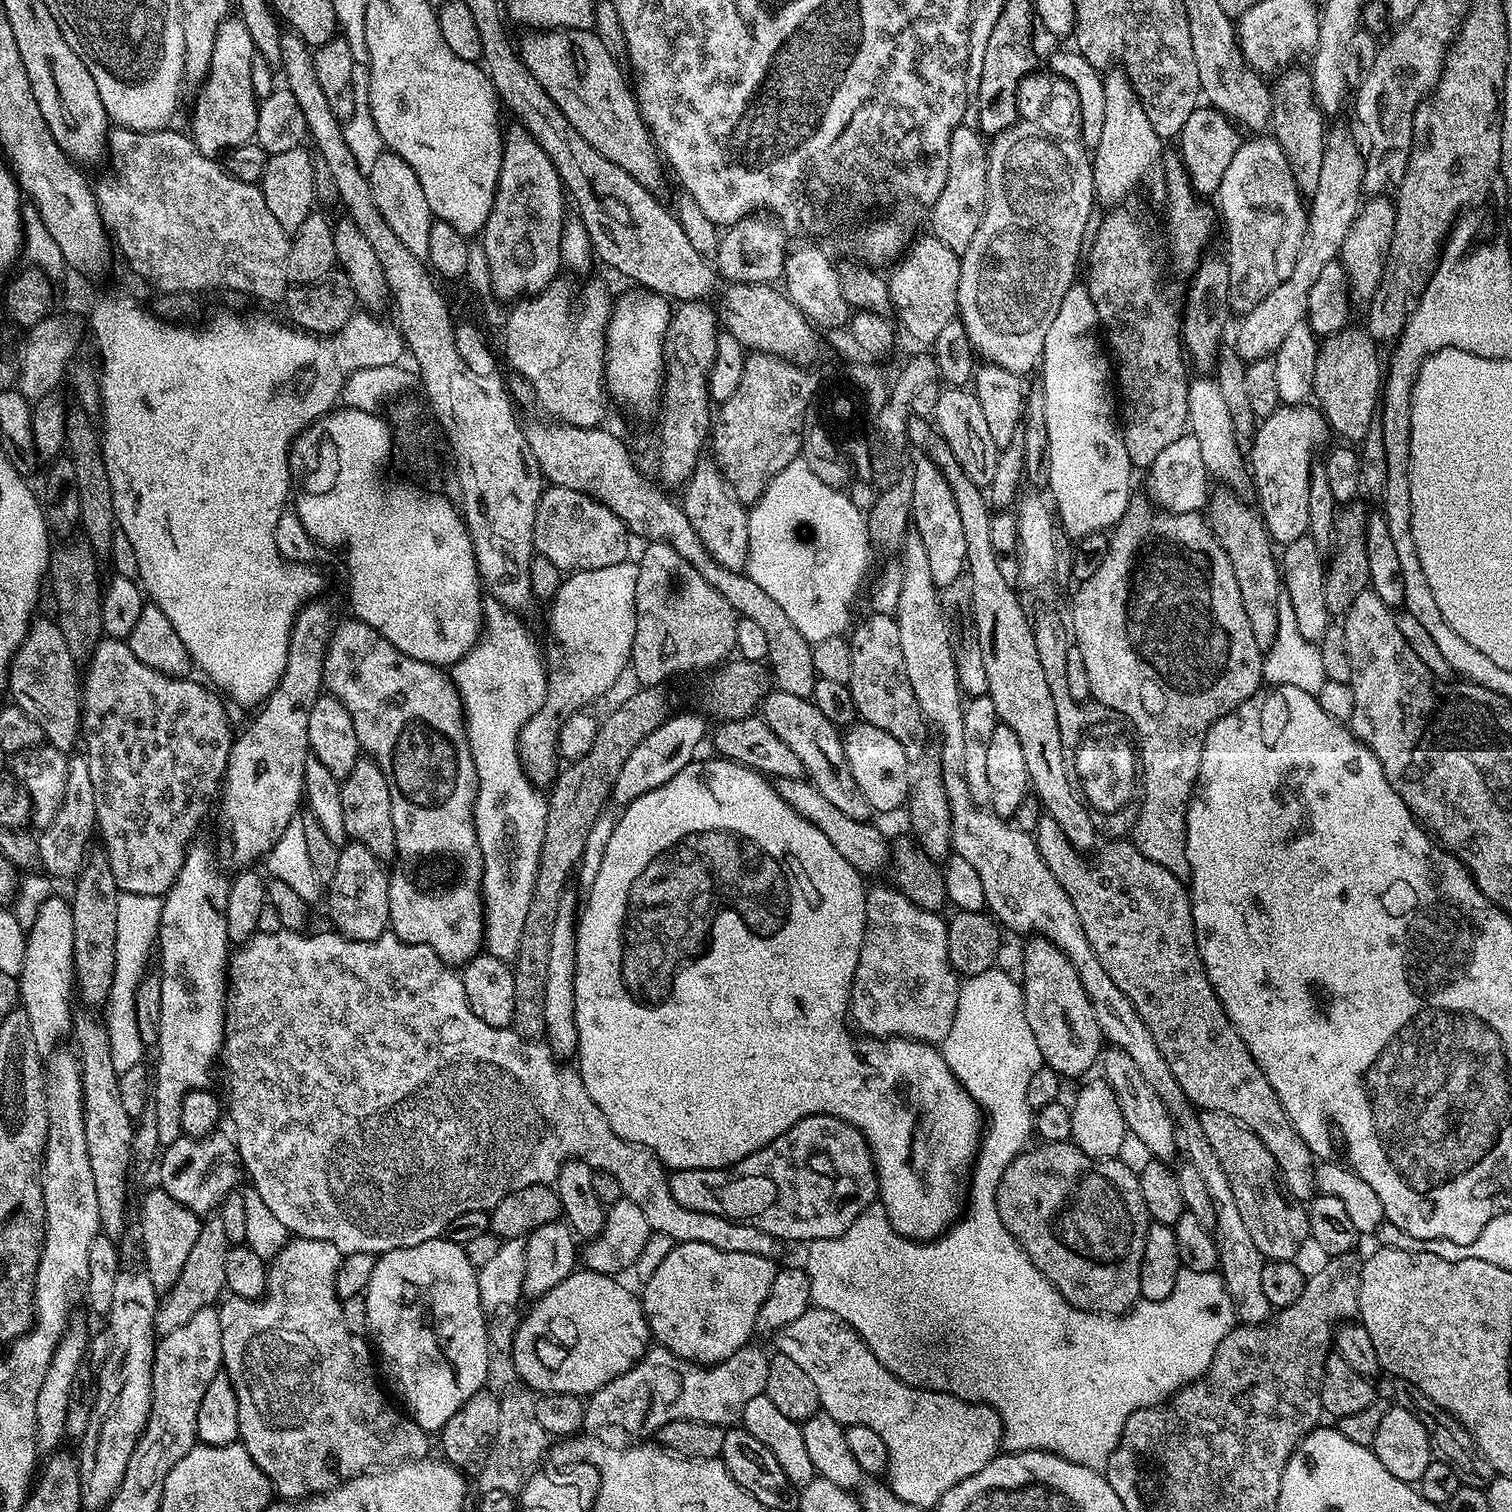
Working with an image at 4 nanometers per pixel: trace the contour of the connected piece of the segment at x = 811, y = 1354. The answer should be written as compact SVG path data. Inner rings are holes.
M809 1307L802 1318L794 1318L794 1322L779 1329L778 1336L779 1351L794 1358L794 1362L798 1362L798 1366L810 1374L810 1382L814 1382L814 1390L818 1390L823 1411L839 1424L861 1424L882 1438L888 1452L887 1483L894 1495L907 1504L917 1504L921 1510L934 1507L943 1492L951 1493L957 1484L978 1474L978 1470L996 1459L1001 1451L1004 1423L989 1404L969 1402L948 1392L934 1392L931 1388L907 1384L881 1364L876 1353L868 1348L868 1343L834 1313L824 1308Z

